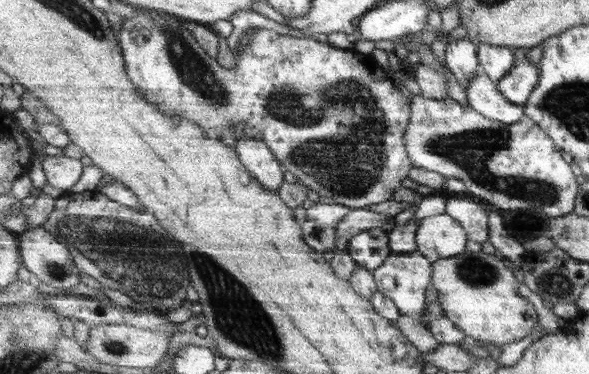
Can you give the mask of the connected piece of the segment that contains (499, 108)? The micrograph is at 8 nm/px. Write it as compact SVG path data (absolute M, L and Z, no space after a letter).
M481 70L466 90L469 106L487 119L508 125L520 123L525 116L525 105L520 106L508 101L500 93L498 85L498 81L491 79Z

